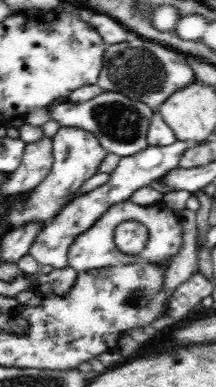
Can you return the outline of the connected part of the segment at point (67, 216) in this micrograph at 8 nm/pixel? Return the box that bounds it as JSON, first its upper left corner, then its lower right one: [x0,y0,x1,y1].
[29,140,194,270]

